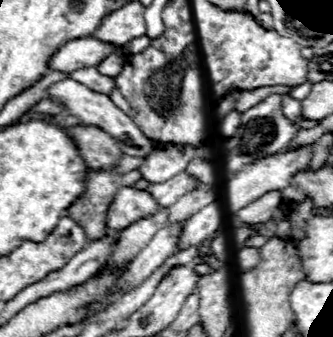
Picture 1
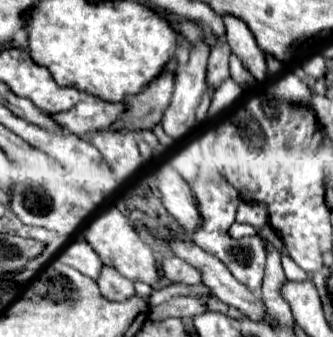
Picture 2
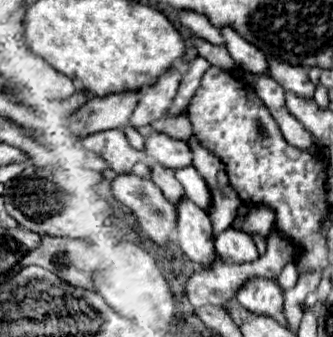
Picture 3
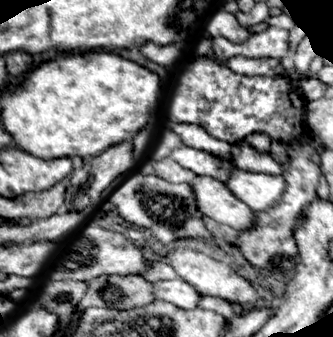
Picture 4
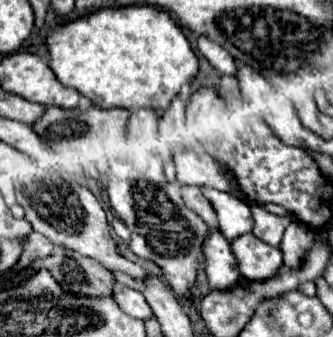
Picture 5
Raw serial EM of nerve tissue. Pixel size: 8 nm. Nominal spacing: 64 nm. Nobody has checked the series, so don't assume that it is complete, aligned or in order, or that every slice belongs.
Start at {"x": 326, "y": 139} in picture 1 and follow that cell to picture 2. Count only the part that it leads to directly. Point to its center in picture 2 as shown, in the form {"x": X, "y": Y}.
{"x": 178, "y": 307}

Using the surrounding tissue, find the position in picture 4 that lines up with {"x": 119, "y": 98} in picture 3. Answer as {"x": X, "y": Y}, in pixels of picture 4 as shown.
{"x": 117, "y": 142}

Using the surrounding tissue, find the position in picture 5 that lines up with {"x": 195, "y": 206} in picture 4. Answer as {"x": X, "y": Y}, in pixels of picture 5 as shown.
{"x": 191, "y": 241}

